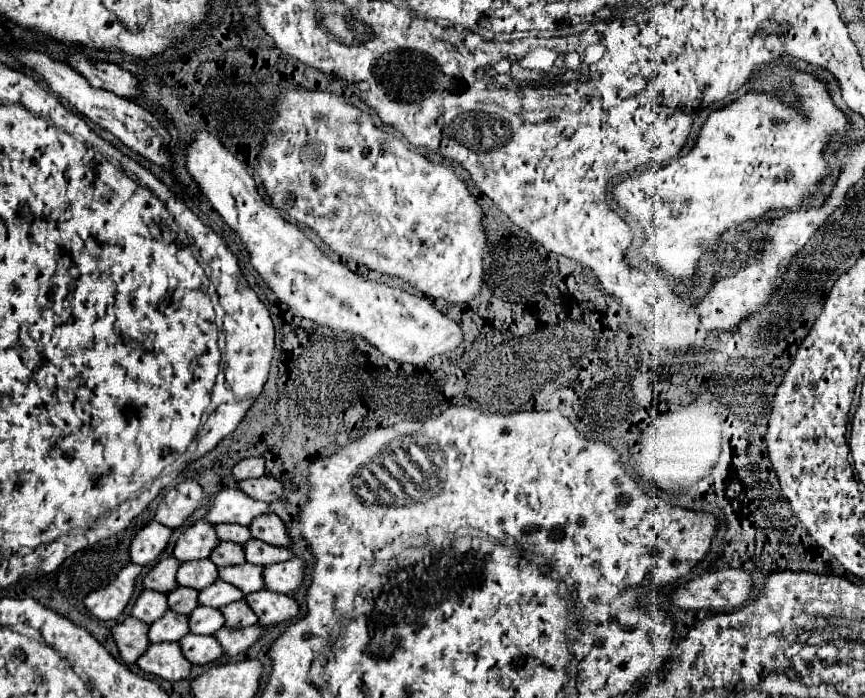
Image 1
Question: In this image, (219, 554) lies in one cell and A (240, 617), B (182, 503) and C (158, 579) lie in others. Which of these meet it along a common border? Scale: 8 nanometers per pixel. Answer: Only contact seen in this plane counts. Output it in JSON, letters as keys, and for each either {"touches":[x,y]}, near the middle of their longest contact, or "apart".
{"A":"apart","B":"apart","C":"apart"}

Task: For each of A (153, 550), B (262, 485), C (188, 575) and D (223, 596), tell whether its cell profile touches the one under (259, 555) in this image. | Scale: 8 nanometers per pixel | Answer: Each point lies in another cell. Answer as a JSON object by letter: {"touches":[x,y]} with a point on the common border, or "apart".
{"A":"apart","B":"apart","C":"apart","D":"apart"}

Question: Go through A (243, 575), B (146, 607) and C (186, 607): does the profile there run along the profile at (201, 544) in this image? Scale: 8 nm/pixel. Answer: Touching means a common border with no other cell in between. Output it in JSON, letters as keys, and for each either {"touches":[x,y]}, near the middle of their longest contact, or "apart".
{"A":"apart","B":"apart","C":"apart"}

